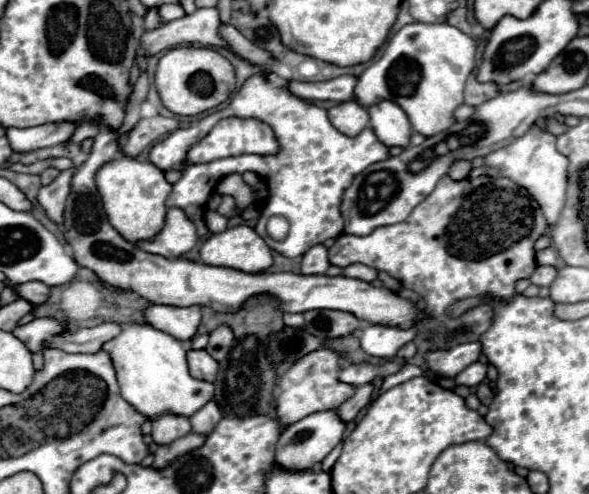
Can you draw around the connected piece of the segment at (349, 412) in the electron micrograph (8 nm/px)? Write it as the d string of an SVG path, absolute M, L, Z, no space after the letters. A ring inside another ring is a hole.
M371 383L357 387L355 395L353 395L351 399L347 399L347 401L337 409L337 415L341 417L341 421L343 421L343 423L353 421L353 419L357 417L357 413L359 413L359 411L369 403L369 399L371 399L373 391L375 391L375 387L373 387Z

